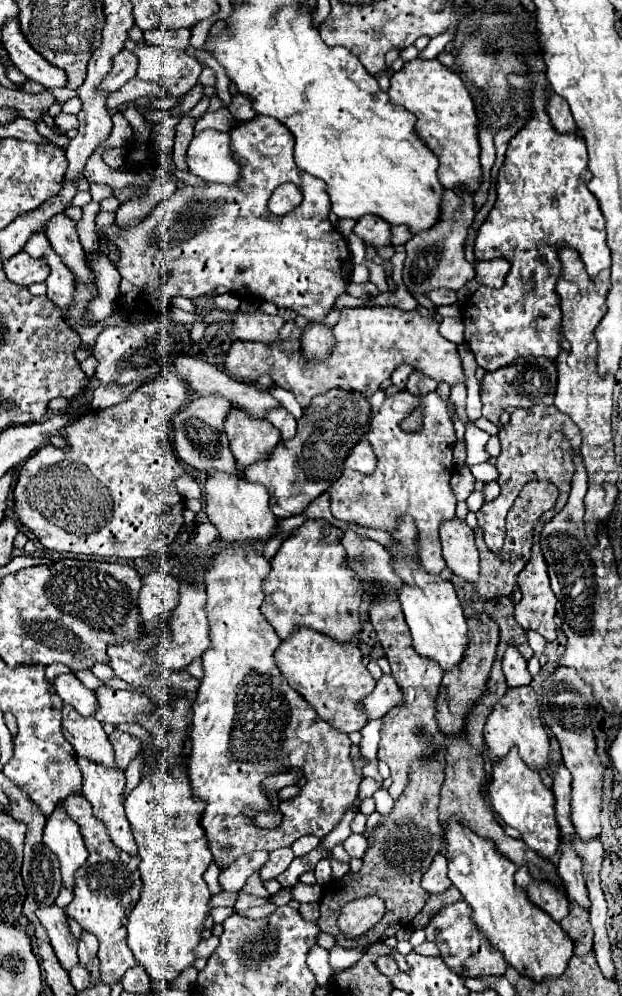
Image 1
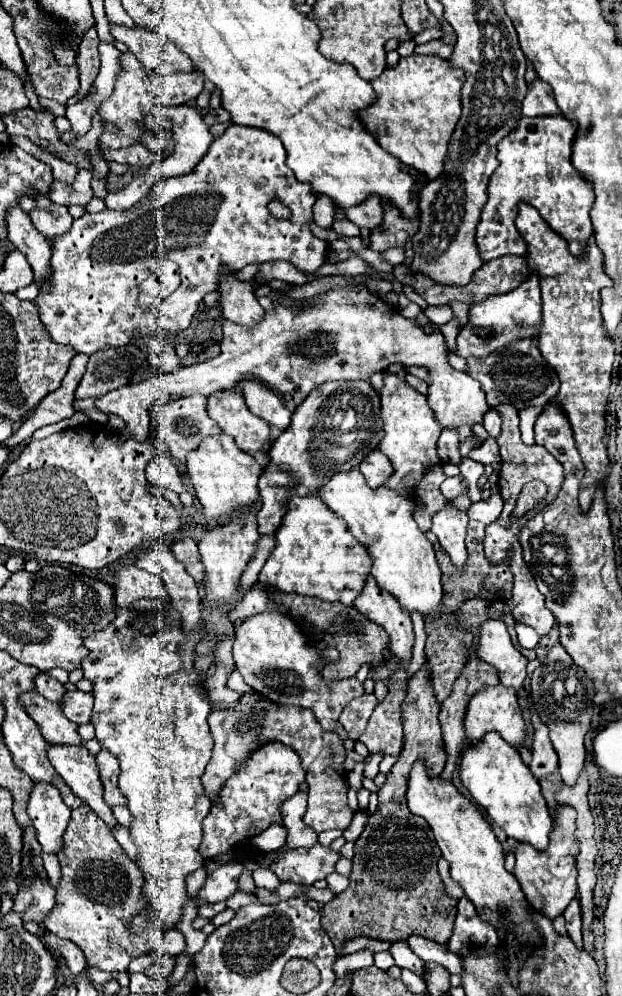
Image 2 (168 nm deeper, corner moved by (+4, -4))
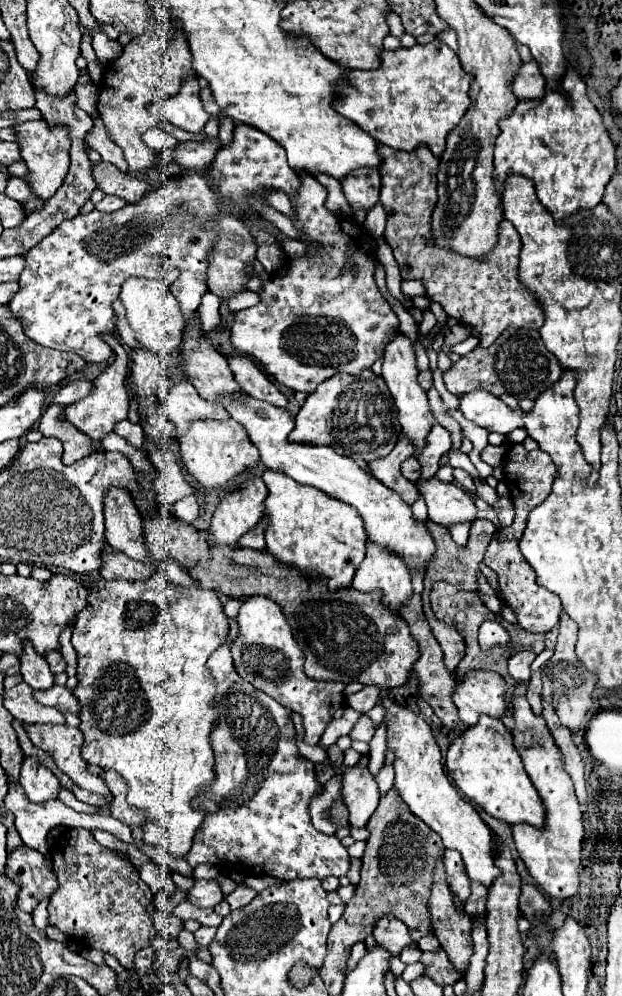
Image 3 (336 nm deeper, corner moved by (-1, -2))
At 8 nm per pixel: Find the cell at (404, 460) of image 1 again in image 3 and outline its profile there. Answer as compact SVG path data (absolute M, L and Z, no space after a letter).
M399 332L391 342L389 346L385 348L385 362L383 362L383 378L395 398L395 404L397 404L397 410L399 410L399 422L401 422L401 428L403 428L403 434L407 438L413 438L415 446L417 446L417 454L415 458L421 454L423 450L423 444L425 444L425 436L429 434L431 426L435 424L435 418L429 410L429 404L427 404L427 394L425 390L421 390L421 386L417 384L417 364L415 364L415 342L409 340L403 332Z

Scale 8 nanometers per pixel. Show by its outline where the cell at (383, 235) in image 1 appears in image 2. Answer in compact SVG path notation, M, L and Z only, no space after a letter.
M372 196L372 200L366 200L364 204L360 204L358 208L350 208L346 212L346 218L350 222L354 222L358 228L368 228L374 230L376 226L380 226L382 218L384 218L384 208L382 202L376 200L376 196Z

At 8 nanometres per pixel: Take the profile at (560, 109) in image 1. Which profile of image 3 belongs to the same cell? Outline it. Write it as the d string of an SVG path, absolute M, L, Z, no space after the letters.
M523 62L513 80L511 80L511 92L519 98L519 100L533 100L533 98L541 98L545 90L545 78L537 66L537 62Z

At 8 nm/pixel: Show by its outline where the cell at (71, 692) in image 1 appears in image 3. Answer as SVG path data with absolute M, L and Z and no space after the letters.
M29 640L23 642L23 652L19 656L21 664L21 676L33 690L47 690L53 686L53 674L49 670L49 664L41 654L35 652L33 644Z

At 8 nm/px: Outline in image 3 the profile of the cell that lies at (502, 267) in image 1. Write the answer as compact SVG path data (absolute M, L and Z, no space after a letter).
M377 144L377 152L383 158L379 172L381 172L381 196L379 202L387 210L387 228L385 228L385 240L393 248L393 254L401 268L403 280L421 280L427 288L427 296L433 302L439 302L441 308L447 312L447 316L455 318L461 324L467 324L475 328L479 336L481 346L491 346L493 340L505 330L505 328L535 328L539 330L543 326L543 312L535 296L519 282L517 266L519 266L519 252L521 252L521 240L517 230L507 222L499 222L499 240L495 248L485 258L469 258L463 254L457 254L449 248L439 248L433 244L433 232L431 232L431 214L437 204L437 170L439 170L439 158L431 154L431 150L423 144L419 144L411 152L393 150L389 146Z

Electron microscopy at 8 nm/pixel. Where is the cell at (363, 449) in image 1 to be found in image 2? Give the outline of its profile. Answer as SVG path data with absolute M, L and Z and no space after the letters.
M372 450L364 456L364 460L358 464L358 470L364 474L366 482L376 488L384 486L384 480L392 474L392 466L388 464L388 458L380 450Z

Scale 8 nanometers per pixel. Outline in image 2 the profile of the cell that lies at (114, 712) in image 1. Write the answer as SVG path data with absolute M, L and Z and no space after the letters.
M74 690L74 692L66 692L64 702L62 702L62 710L64 714L76 722L76 724L86 724L92 718L92 708L94 708L94 696L92 692L82 692L82 690Z

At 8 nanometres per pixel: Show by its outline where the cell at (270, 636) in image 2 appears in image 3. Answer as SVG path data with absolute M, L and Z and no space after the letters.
M245 596L237 614L237 624L239 624L239 634L231 644L231 656L237 674L249 678L251 682L255 682L257 688L265 690L271 698L277 698L277 702L301 714L303 730L305 730L303 740L305 744L315 746L325 726L333 718L335 710L339 710L345 704L345 692L343 692L345 684L319 682L305 676L301 648L293 640L293 634L289 630L289 624L285 622L281 608L271 598Z

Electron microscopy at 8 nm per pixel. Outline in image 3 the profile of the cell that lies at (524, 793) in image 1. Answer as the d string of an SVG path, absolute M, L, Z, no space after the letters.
M481 716L475 726L463 730L449 746L447 752L447 772L453 776L459 790L473 802L485 808L491 816L507 822L529 822L533 826L543 826L545 808L543 802L525 774L523 762L513 746L513 736L499 718Z

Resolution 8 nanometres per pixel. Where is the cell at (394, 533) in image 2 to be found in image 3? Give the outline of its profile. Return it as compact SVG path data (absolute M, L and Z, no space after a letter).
M225 396L221 398L221 404L229 412L233 420L243 424L243 428L249 434L249 440L257 446L261 462L271 468L271 470L281 470L287 476L291 476L299 484L309 484L313 488L319 488L327 492L333 498L339 498L341 502L351 504L359 516L365 522L367 536L379 546L385 546L389 550L397 550L403 554L405 564L419 566L425 572L425 564L435 552L435 542L425 530L425 524L415 522L411 514L411 506L405 506L393 490L383 486L377 478L369 476L355 460L349 456L337 454L331 446L313 446L313 444L303 444L303 442L291 442L289 432L295 428L293 418L285 408L271 406L269 402L255 400L251 396Z

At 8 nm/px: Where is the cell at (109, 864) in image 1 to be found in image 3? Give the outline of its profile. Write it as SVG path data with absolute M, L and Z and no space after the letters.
M87 828L65 830L53 842L51 856L59 886L49 902L49 924L89 948L113 954L123 968L133 966L135 952L149 946L153 936L159 936L145 912L151 900L149 886L141 882L125 858L117 858L109 848L101 846Z

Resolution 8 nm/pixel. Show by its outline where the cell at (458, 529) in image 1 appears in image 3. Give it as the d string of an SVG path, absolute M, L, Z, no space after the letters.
M435 476L417 484L425 504L429 508L429 520L441 526L451 526L457 522L475 520L477 506L471 496L467 496L459 486L437 480Z

